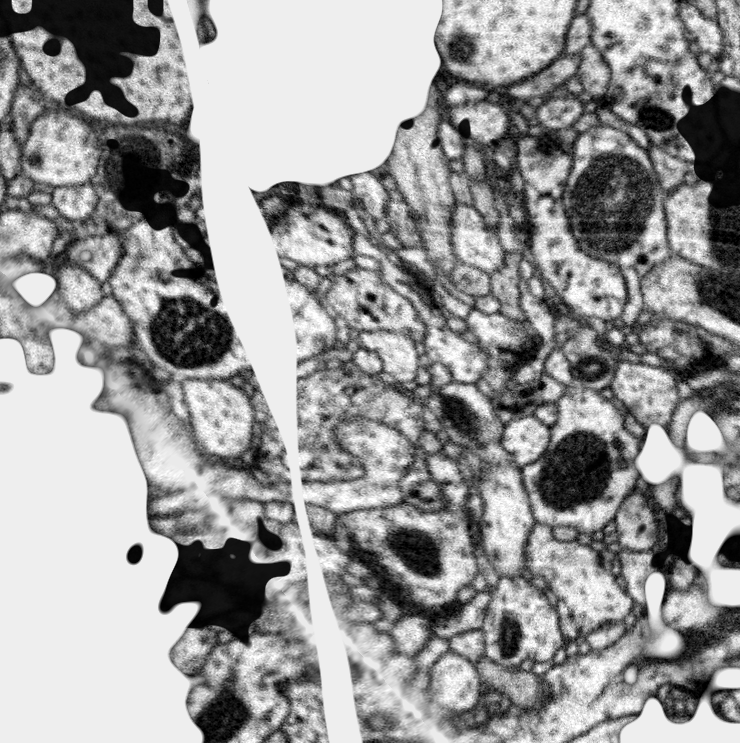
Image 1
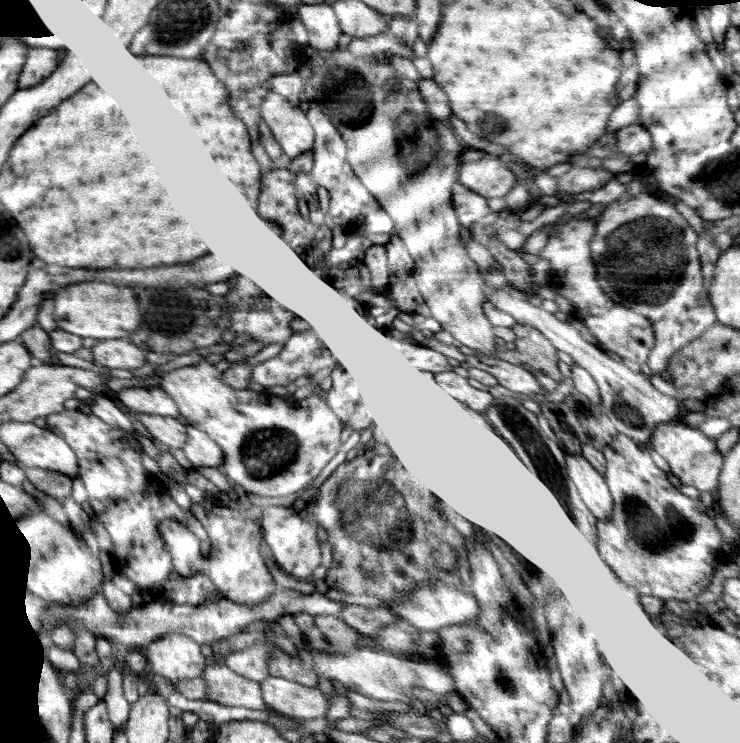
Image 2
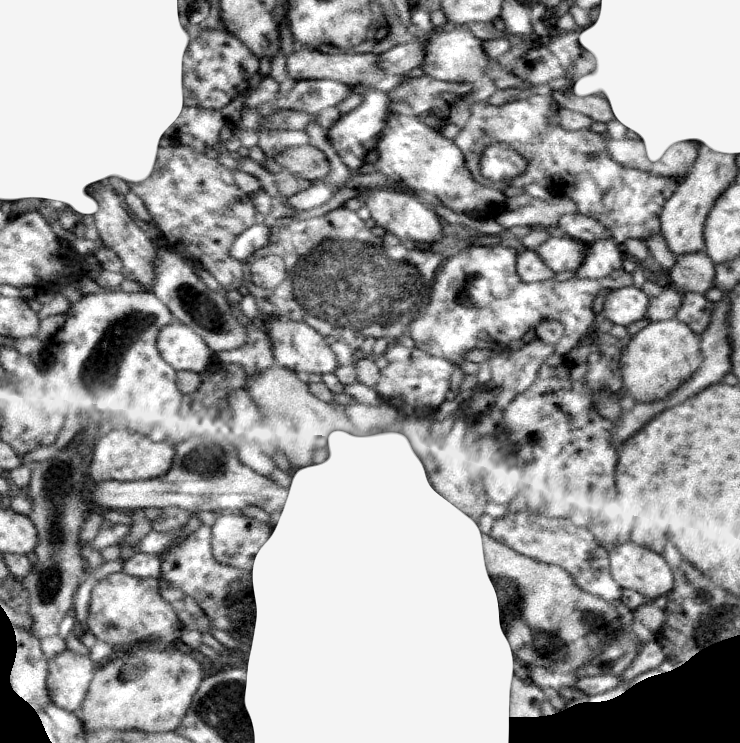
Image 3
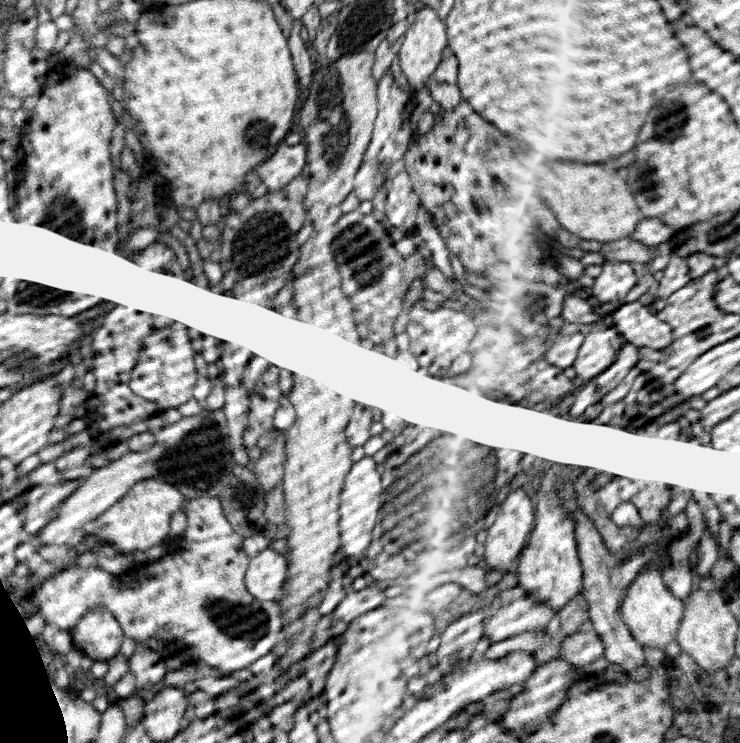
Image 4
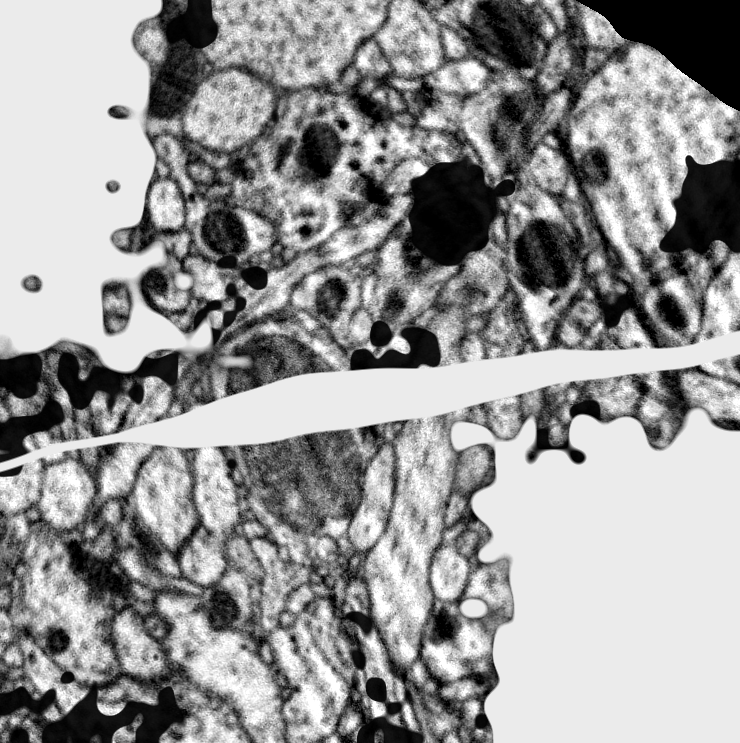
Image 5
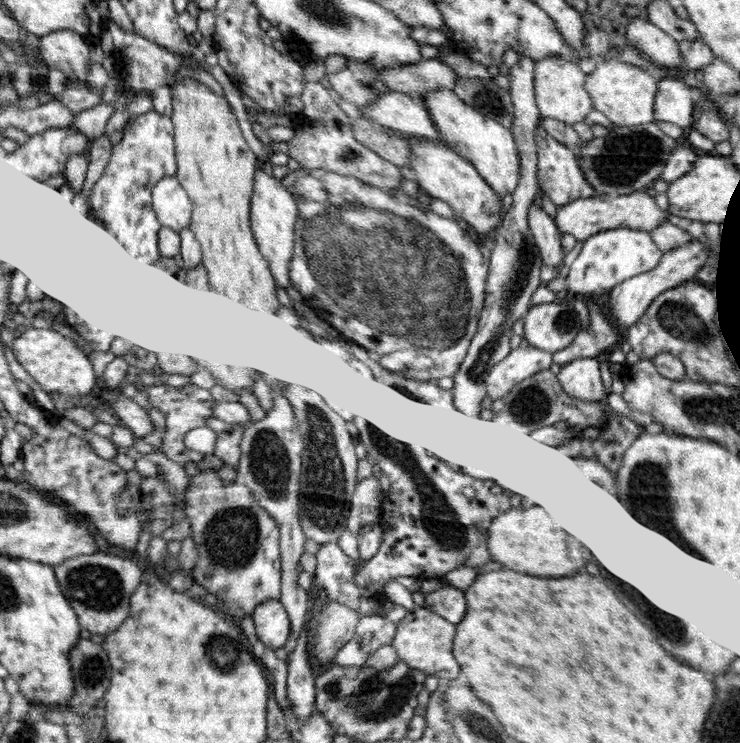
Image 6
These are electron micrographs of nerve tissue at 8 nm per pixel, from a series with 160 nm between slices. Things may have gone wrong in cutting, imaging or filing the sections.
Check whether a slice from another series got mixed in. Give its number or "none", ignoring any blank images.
none

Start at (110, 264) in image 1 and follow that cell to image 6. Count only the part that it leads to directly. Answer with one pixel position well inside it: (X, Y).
(628, 300)

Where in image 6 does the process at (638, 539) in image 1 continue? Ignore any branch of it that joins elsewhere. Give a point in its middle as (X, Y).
(68, 51)

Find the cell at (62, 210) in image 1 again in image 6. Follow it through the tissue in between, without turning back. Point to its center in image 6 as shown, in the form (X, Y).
(582, 378)

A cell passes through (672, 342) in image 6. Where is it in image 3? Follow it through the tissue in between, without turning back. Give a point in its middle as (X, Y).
(627, 202)

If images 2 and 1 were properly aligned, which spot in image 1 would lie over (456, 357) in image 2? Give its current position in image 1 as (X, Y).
(423, 335)

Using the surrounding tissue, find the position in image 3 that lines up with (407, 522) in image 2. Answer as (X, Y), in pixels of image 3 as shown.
(305, 286)

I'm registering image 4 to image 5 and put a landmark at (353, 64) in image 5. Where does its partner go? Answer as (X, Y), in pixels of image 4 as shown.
(460, 90)

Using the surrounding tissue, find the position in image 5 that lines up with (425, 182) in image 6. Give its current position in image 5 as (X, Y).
(237, 522)

